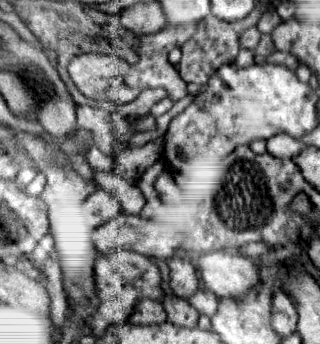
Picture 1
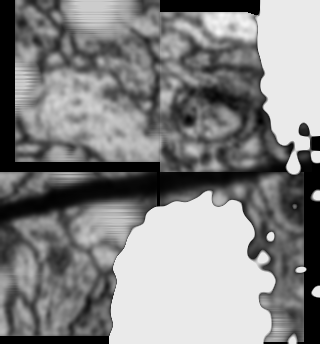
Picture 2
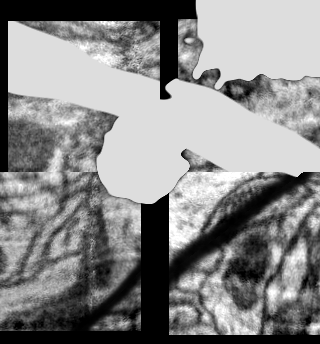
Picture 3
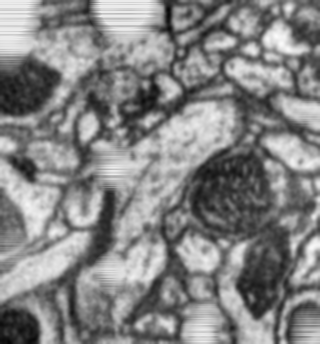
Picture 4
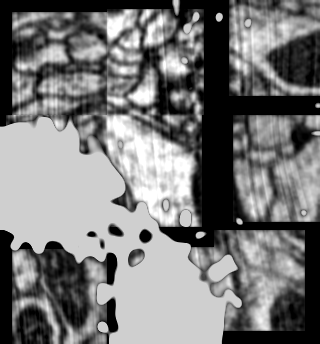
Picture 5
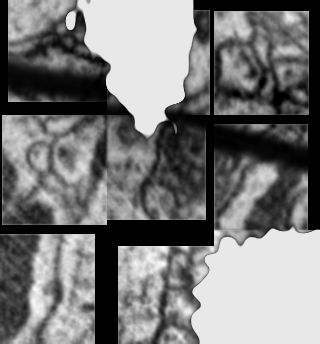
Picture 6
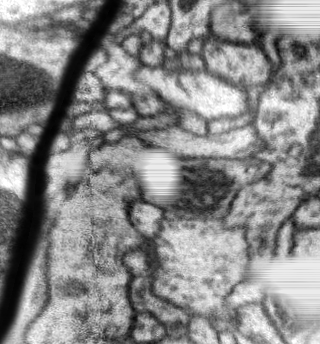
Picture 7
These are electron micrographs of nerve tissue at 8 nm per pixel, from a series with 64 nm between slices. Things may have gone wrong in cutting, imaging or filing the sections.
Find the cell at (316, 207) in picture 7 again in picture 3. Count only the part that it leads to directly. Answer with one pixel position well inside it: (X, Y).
(288, 286)

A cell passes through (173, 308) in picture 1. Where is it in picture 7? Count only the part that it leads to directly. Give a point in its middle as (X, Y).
(202, 334)

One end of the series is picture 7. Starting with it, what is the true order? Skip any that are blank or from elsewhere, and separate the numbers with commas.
7, 6, 5, 4, 3, 2, 1

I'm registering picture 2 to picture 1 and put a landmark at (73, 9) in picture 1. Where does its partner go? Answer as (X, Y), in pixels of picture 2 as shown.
(244, 52)

